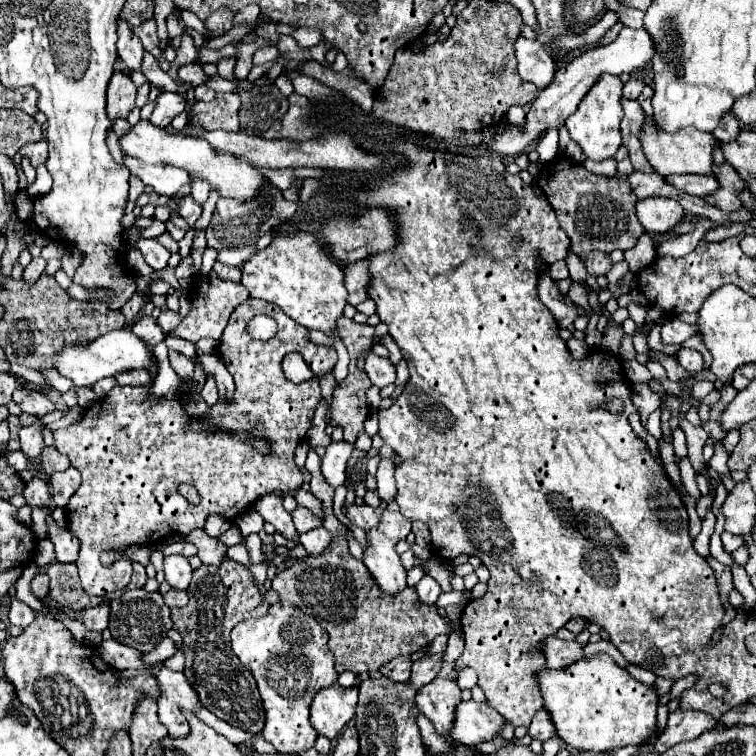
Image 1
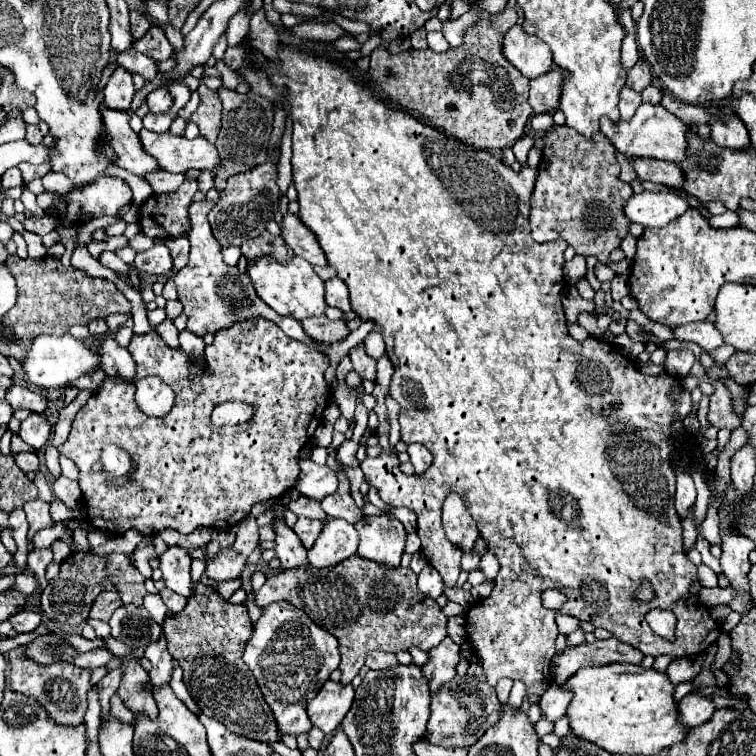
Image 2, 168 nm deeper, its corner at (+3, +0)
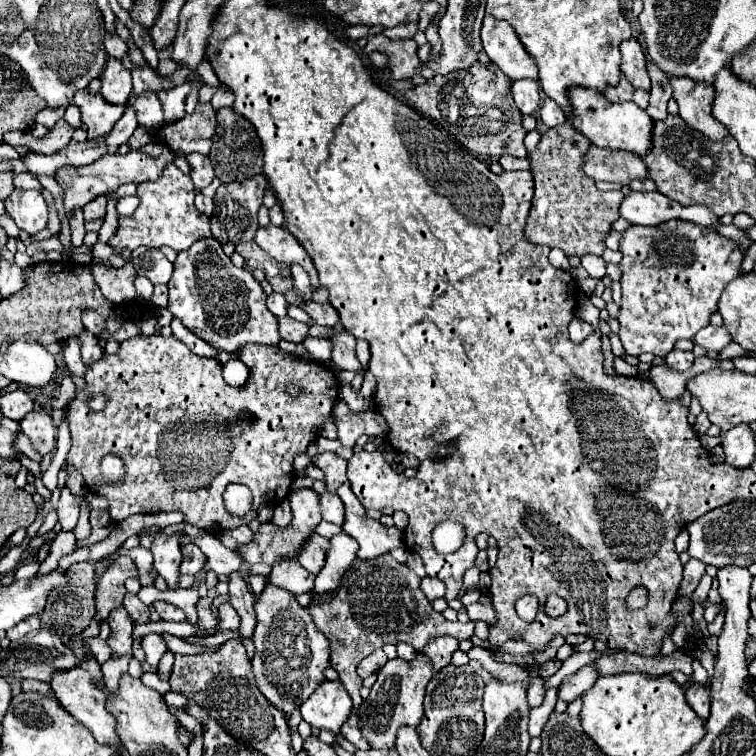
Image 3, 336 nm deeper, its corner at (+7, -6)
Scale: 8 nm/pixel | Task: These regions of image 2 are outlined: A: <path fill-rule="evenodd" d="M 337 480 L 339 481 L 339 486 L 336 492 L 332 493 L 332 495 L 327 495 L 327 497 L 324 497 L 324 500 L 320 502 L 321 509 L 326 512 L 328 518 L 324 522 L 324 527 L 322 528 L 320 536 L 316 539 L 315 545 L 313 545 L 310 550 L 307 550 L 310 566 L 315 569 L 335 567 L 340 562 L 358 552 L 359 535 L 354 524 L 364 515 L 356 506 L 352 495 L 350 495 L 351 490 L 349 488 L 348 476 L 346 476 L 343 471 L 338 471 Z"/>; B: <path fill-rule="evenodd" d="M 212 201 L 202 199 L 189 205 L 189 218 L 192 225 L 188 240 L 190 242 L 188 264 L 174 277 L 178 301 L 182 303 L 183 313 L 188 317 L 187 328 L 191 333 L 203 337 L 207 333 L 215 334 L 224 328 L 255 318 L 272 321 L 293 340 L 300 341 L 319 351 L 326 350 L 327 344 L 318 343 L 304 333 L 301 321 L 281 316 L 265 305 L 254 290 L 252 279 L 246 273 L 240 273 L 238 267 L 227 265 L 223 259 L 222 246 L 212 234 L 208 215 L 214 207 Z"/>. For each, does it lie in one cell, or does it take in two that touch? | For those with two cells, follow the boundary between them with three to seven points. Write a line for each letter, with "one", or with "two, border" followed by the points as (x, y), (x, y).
A: two, border (328, 518), (343, 518), (353, 524)
B: one

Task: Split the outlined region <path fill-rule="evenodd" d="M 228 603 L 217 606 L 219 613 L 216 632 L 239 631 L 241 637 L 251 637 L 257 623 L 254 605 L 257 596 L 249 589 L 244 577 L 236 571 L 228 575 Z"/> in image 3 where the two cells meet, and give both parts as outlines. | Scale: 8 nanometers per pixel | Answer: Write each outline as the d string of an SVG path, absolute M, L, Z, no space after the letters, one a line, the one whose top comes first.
M236 571L228 575L228 603L237 611L240 619L239 633L241 637L251 637L257 623L254 605L257 596L249 589L244 577Z
M223 603L217 606L217 610L219 613L219 620L218 624L216 624L215 633L220 633L220 631L226 631L227 629L230 631L239 631L240 619L237 611L232 608L232 606Z

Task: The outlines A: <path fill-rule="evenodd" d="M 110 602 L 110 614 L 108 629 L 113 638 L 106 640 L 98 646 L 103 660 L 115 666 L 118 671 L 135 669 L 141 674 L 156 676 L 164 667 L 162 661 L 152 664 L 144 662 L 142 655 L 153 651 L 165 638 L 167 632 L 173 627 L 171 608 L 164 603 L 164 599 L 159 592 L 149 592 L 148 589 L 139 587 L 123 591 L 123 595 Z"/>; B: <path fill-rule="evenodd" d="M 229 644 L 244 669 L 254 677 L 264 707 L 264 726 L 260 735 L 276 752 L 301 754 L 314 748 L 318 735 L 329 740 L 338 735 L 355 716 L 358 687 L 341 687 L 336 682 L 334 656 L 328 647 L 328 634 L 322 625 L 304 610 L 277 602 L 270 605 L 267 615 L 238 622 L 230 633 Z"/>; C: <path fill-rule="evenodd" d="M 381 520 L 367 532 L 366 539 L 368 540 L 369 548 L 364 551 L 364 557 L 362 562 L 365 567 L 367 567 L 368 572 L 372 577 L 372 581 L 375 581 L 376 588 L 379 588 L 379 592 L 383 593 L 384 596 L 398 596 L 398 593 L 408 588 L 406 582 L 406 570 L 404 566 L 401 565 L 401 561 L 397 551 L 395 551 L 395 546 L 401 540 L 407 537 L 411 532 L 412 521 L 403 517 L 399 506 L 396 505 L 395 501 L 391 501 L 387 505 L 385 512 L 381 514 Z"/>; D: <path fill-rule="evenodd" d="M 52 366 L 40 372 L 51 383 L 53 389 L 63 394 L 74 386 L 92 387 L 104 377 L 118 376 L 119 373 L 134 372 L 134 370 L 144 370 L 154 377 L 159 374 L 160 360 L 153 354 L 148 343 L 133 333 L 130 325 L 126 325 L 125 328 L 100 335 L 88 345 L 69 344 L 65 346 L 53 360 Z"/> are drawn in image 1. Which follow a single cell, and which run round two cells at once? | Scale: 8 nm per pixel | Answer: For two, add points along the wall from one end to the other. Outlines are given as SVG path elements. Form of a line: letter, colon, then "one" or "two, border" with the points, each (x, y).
A: two, border (112, 638), (128, 645), (144, 653)
B: two, border (335, 683), (322, 689), (309, 705), (309, 724), (318, 734)
C: one
D: two, border (52, 367), (61, 375), (66, 376), (75, 385)

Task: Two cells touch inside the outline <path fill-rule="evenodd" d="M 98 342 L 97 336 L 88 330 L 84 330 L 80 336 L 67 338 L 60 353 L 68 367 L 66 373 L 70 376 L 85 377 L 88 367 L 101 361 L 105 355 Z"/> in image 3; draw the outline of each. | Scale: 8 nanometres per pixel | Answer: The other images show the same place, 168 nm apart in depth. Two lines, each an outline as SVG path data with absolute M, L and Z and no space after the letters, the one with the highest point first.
M84 330L79 336L79 341L81 344L81 356L86 367L91 367L92 364L101 361L105 355L105 351L100 347L97 336L89 333L88 330Z
M79 336L67 338L60 355L61 358L64 356L64 363L68 367L66 373L70 376L85 377L88 367L83 363Z

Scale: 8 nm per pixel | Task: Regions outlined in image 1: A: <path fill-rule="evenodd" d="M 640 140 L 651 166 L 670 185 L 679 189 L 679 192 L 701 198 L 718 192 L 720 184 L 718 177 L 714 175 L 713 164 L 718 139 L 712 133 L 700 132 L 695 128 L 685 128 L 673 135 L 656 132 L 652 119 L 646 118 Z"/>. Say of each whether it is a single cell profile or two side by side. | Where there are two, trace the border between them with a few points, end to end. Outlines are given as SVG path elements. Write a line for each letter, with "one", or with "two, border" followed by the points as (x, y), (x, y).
A: two, border (713, 175), (691, 175), (685, 173), (667, 175), (664, 178)

